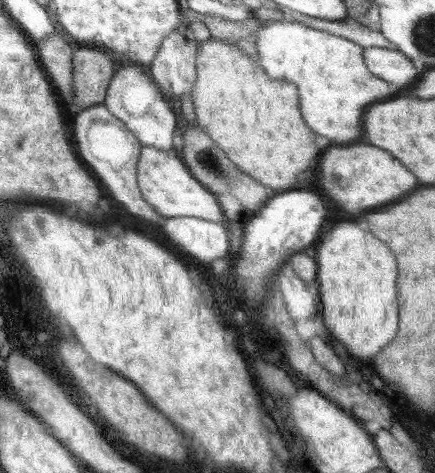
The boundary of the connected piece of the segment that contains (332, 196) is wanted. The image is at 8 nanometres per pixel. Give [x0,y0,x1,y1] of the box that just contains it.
[316,144,418,212]

